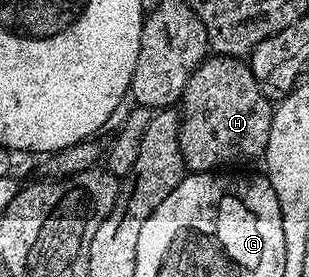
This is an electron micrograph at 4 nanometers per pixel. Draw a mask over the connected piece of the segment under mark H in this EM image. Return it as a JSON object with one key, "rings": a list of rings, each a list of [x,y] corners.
{"rings":[[[209,56],[200,63],[200,67],[190,76],[190,80],[184,89],[184,96],[178,106],[180,115],[180,147],[182,148],[182,156],[184,157],[184,165],[192,172],[212,172],[217,168],[224,168],[227,162],[236,162],[239,158],[256,158],[259,159],[264,153],[268,137],[270,136],[270,124],[272,123],[272,112],[274,106],[269,102],[266,96],[262,96],[262,88],[258,88],[258,84],[252,75],[252,67],[247,61],[240,58],[229,58],[227,56]]]}

